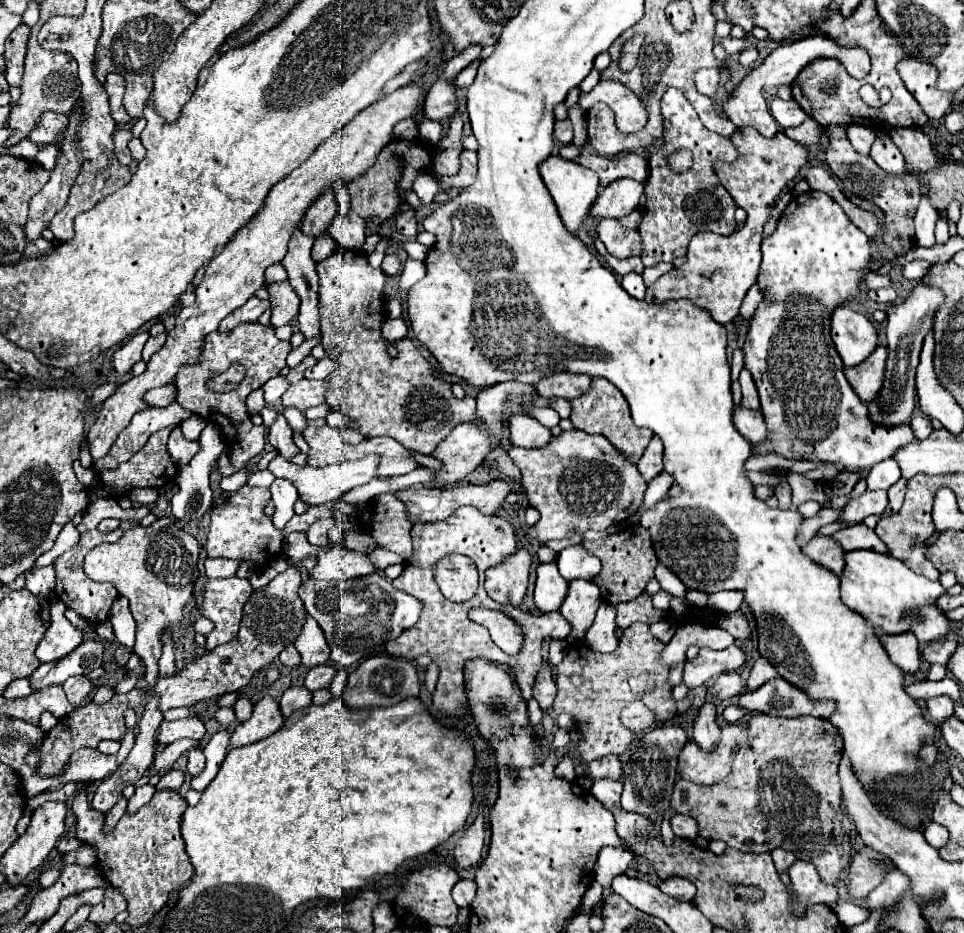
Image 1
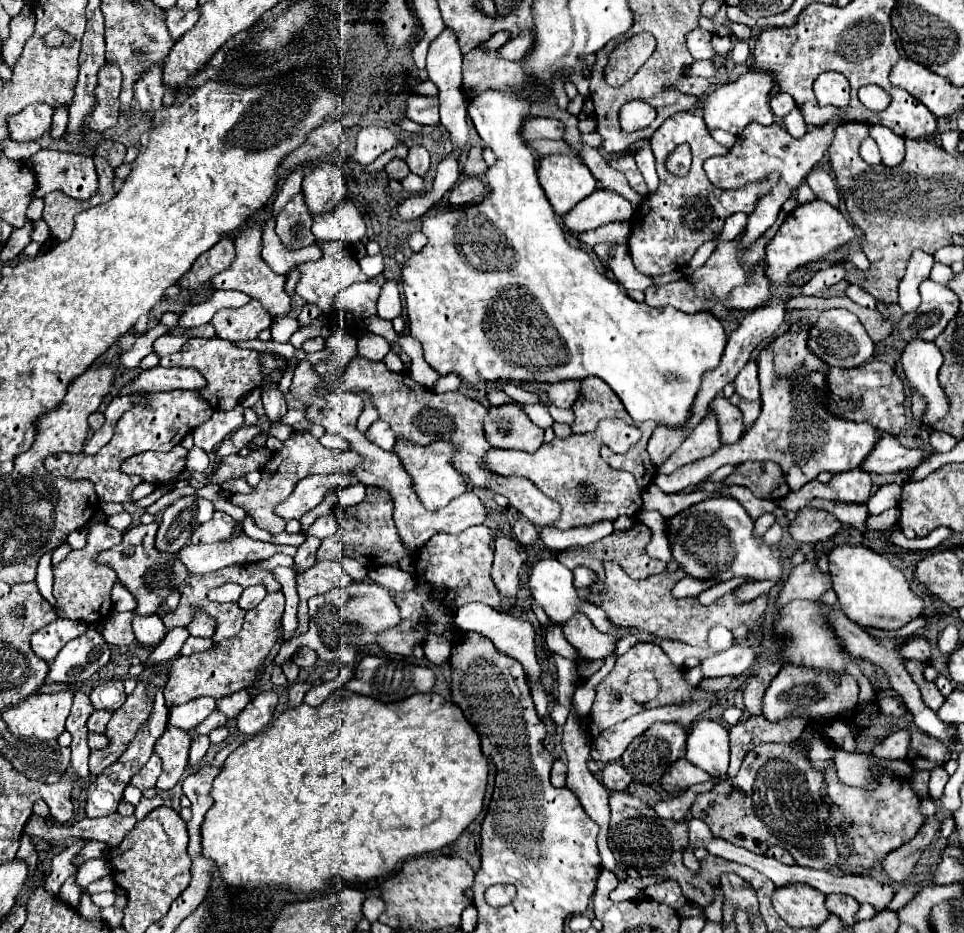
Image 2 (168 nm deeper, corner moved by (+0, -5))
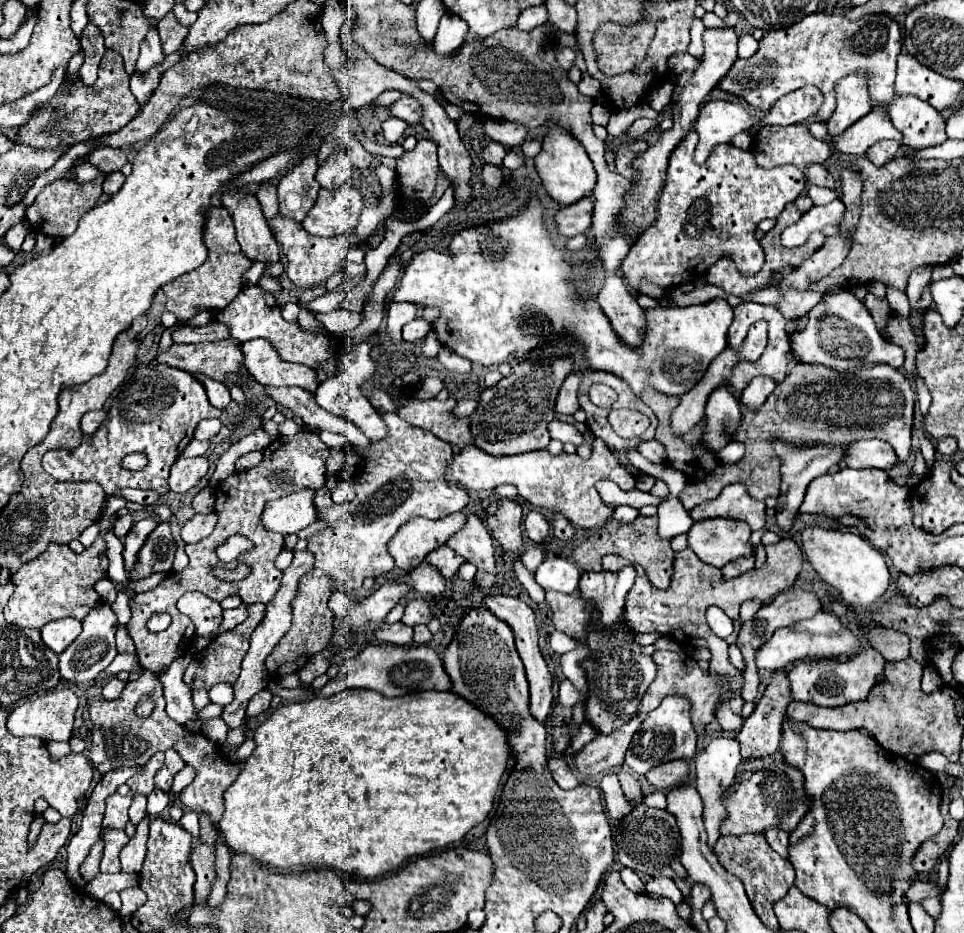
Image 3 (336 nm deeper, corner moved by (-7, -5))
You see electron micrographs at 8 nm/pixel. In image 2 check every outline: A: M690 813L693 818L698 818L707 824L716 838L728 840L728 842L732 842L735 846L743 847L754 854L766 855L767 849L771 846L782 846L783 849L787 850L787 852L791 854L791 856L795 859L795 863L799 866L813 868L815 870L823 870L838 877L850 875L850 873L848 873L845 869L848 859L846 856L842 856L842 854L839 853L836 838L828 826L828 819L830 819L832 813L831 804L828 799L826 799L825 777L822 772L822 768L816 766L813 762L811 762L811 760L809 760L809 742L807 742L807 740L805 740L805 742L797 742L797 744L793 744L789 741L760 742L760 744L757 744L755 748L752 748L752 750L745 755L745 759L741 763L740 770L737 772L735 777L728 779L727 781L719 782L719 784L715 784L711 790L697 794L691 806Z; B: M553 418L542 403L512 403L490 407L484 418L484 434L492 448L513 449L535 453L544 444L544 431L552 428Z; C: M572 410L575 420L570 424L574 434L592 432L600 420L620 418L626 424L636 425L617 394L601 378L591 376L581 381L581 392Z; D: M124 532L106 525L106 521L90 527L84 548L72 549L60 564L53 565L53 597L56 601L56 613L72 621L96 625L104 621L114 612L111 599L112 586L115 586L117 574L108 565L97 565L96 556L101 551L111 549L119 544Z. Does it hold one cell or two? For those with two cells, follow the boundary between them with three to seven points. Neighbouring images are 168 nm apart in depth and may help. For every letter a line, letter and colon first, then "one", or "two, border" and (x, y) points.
A: one
B: two, border (519, 404), (522, 411), (543, 431)
C: one
D: one

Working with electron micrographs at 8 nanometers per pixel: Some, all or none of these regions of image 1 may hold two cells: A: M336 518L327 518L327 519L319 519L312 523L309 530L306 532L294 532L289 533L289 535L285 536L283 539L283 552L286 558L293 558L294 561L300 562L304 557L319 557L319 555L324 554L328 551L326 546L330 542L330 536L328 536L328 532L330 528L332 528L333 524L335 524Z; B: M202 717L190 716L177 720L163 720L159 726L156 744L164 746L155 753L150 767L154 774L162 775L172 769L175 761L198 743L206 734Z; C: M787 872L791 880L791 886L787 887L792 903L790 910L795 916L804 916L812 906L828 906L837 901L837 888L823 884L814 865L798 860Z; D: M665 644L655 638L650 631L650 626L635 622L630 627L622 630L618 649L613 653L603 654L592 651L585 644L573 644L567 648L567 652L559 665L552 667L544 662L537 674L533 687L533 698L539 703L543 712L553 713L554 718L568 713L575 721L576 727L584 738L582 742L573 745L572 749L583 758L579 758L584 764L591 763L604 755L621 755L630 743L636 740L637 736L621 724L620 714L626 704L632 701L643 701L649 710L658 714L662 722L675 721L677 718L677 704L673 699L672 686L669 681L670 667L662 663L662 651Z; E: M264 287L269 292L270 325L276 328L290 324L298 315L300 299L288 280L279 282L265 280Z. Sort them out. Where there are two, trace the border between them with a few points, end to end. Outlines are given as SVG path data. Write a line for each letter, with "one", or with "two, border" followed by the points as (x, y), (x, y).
A: two, border (306, 532), (306, 540), (310, 544), (325, 548)
B: two, border (198, 742), (193, 739), (179, 738), (164, 746)
C: one
D: two, border (554, 667), (553, 679), (556, 692), (552, 706), (553, 712)
E: one

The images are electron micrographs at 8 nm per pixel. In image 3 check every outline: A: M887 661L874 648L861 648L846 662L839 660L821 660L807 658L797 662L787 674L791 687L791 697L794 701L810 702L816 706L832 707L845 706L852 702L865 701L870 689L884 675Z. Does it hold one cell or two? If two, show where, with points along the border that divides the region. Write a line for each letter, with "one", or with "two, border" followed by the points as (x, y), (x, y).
A: one

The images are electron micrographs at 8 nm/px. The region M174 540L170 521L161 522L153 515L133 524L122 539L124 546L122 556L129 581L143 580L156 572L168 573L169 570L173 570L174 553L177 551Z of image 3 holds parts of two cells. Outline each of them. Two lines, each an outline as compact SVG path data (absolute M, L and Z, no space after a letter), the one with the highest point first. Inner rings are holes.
M156 516L147 517L143 520L138 520L133 524L132 528L124 535L123 546L124 550L122 556L124 557L124 564L126 571L134 568L137 563L138 550L142 548L142 545L146 538L149 537L150 532L158 526L159 520Z
M159 521L158 526L150 532L142 548L138 550L137 563L128 570L129 581L143 580L156 572L173 570L176 542L171 532L170 521Z

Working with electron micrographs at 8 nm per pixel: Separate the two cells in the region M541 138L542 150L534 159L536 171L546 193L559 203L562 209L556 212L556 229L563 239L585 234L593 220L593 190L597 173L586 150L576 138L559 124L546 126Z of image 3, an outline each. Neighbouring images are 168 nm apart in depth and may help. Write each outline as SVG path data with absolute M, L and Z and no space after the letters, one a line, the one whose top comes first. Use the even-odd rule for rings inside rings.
M559 124L546 126L545 129L541 138L542 150L533 159L546 193L563 207L591 197L597 184L597 173L582 144Z
M585 197L556 212L556 229L563 239L585 234L593 220L593 197Z

